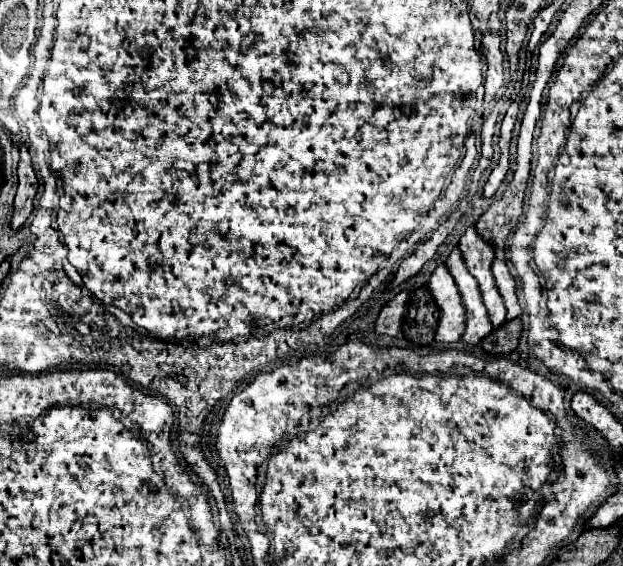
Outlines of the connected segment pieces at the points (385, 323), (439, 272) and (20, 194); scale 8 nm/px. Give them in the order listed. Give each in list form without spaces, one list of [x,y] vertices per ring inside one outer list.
[[[401,291],[399,295],[395,295],[379,313],[377,321],[375,321],[375,331],[377,335],[397,335],[401,329],[401,321],[405,315],[405,307],[407,307],[407,293]]]
[[[441,263],[427,283],[429,293],[433,295],[439,307],[439,325],[437,325],[437,343],[455,343],[465,331],[465,309],[461,305],[461,295],[449,277],[449,271]]]
[[[21,145],[21,161],[17,167],[17,179],[19,187],[15,193],[15,211],[11,217],[11,227],[17,231],[27,221],[31,209],[33,209],[33,197],[37,193],[37,177],[31,167],[31,157],[25,145]]]

